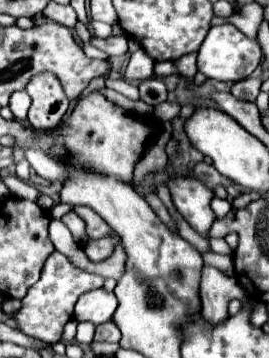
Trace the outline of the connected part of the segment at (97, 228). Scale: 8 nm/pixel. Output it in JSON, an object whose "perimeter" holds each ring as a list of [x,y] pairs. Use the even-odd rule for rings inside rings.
{"perimeter":[[[75,207],[75,213],[79,213],[85,223],[87,223],[87,235],[91,239],[101,239],[101,237],[109,237],[113,235],[113,231],[109,229],[109,225],[93,211],[93,209],[87,209],[87,207]]]}

